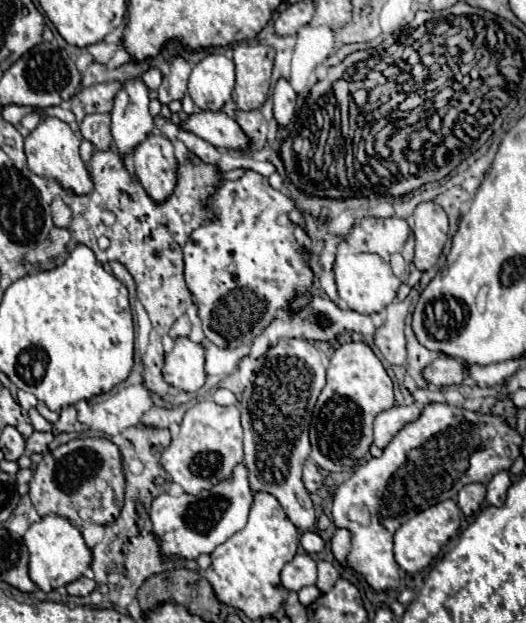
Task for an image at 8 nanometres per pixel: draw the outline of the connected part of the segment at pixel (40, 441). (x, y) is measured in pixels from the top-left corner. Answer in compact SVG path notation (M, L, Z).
M38 432L34 433L26 439L26 449L31 453L44 454L49 451L49 445L54 439L52 432Z

